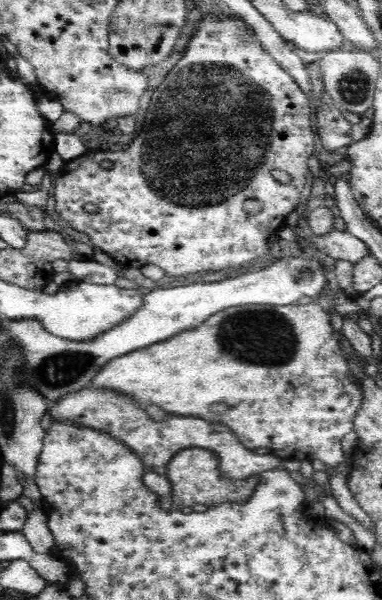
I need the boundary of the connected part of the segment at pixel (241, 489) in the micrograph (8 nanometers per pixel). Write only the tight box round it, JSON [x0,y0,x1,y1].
[165,448,260,507]

